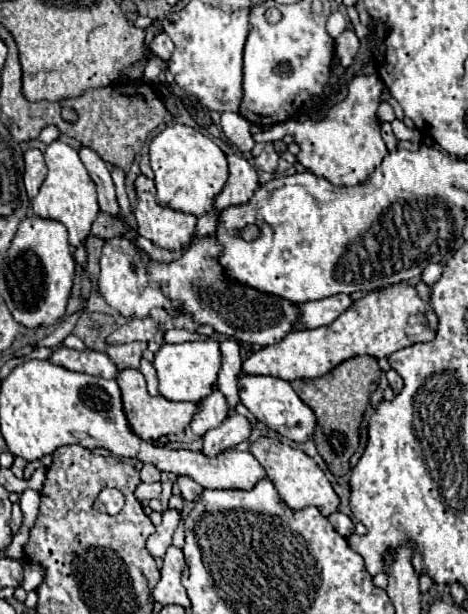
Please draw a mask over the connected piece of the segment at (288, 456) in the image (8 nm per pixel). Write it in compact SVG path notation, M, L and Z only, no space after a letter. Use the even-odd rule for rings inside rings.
M259 437L257 441L253 441L249 451L261 463L267 479L275 485L279 497L283 499L283 503L287 503L287 507L303 509L303 507L315 505L325 517L329 517L333 511L337 511L337 507L339 507L337 493L333 491L325 473L317 467L317 463L309 455L305 455L303 451L299 451L291 445L281 443L279 439L269 439L269 437Z

